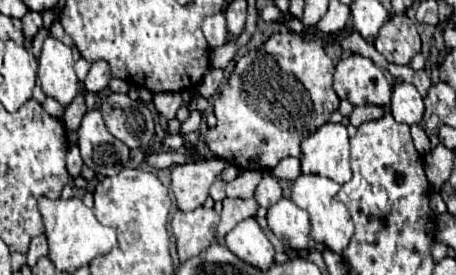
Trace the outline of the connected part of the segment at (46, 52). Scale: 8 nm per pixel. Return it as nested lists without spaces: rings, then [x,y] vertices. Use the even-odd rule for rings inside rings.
[[[47,36],[45,42],[43,42],[43,50],[41,50],[41,56],[39,56],[39,82],[41,82],[41,88],[47,96],[53,96],[57,102],[61,102],[63,106],[71,104],[71,100],[75,98],[77,94],[77,76],[75,76],[75,70],[73,70],[73,52],[71,48],[67,48],[61,40],[53,38],[53,36]]]

